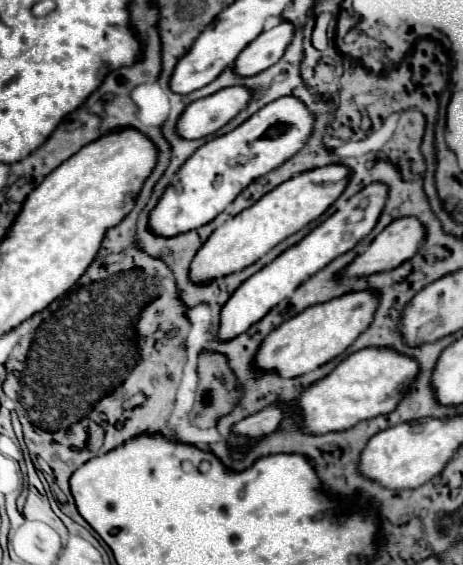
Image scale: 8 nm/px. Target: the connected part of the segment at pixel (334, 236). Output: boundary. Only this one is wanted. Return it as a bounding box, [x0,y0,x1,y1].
[221,183,389,339]

